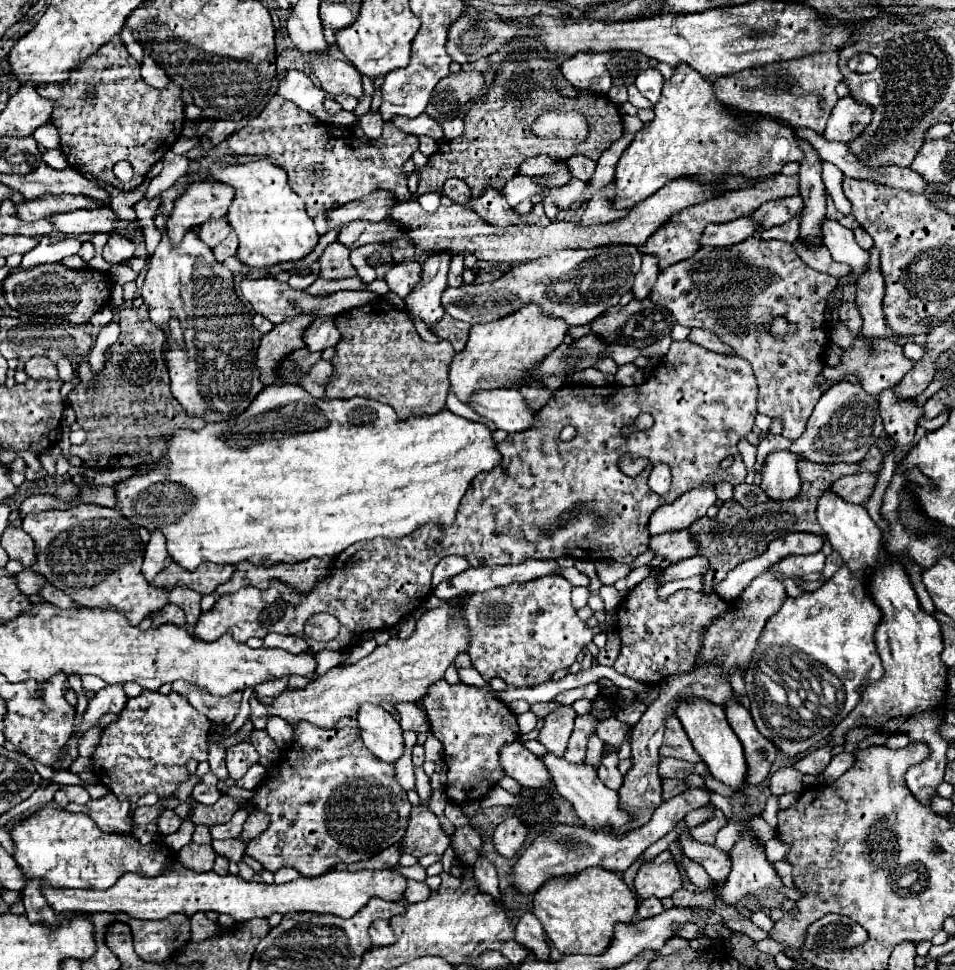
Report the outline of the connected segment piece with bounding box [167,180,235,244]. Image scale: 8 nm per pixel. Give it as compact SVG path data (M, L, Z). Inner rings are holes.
M193 182L177 200L173 214L167 220L167 234L173 244L179 244L185 230L201 226L211 218L221 218L231 206L235 188L219 182Z

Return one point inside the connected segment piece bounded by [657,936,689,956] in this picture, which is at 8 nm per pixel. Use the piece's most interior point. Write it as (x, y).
(676, 944)

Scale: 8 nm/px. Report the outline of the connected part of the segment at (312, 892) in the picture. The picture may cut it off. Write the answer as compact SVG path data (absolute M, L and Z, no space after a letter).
M177 860L171 868L165 868L155 878L145 878L139 874L123 874L107 890L55 890L43 886L47 902L57 910L75 910L75 912L127 912L129 916L141 920L161 920L169 914L187 914L195 912L219 912L229 914L237 922L247 922L251 918L269 918L273 912L329 912L341 918L351 918L355 912L367 904L371 896L383 900L401 900L405 892L405 878L391 870L359 870L359 872L325 872L323 876L299 876L297 880L285 884L265 884L265 882L245 882L237 874L219 876L213 870L209 872L191 872L183 868Z

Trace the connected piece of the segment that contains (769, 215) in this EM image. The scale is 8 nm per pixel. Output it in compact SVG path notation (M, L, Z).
M789 196L789 198L781 198L781 200L771 200L767 204L761 204L759 210L751 212L751 220L755 220L755 224L759 224L761 230L769 230L773 226L785 224L789 218L793 218L795 214L799 214L803 210L803 198L801 196Z

